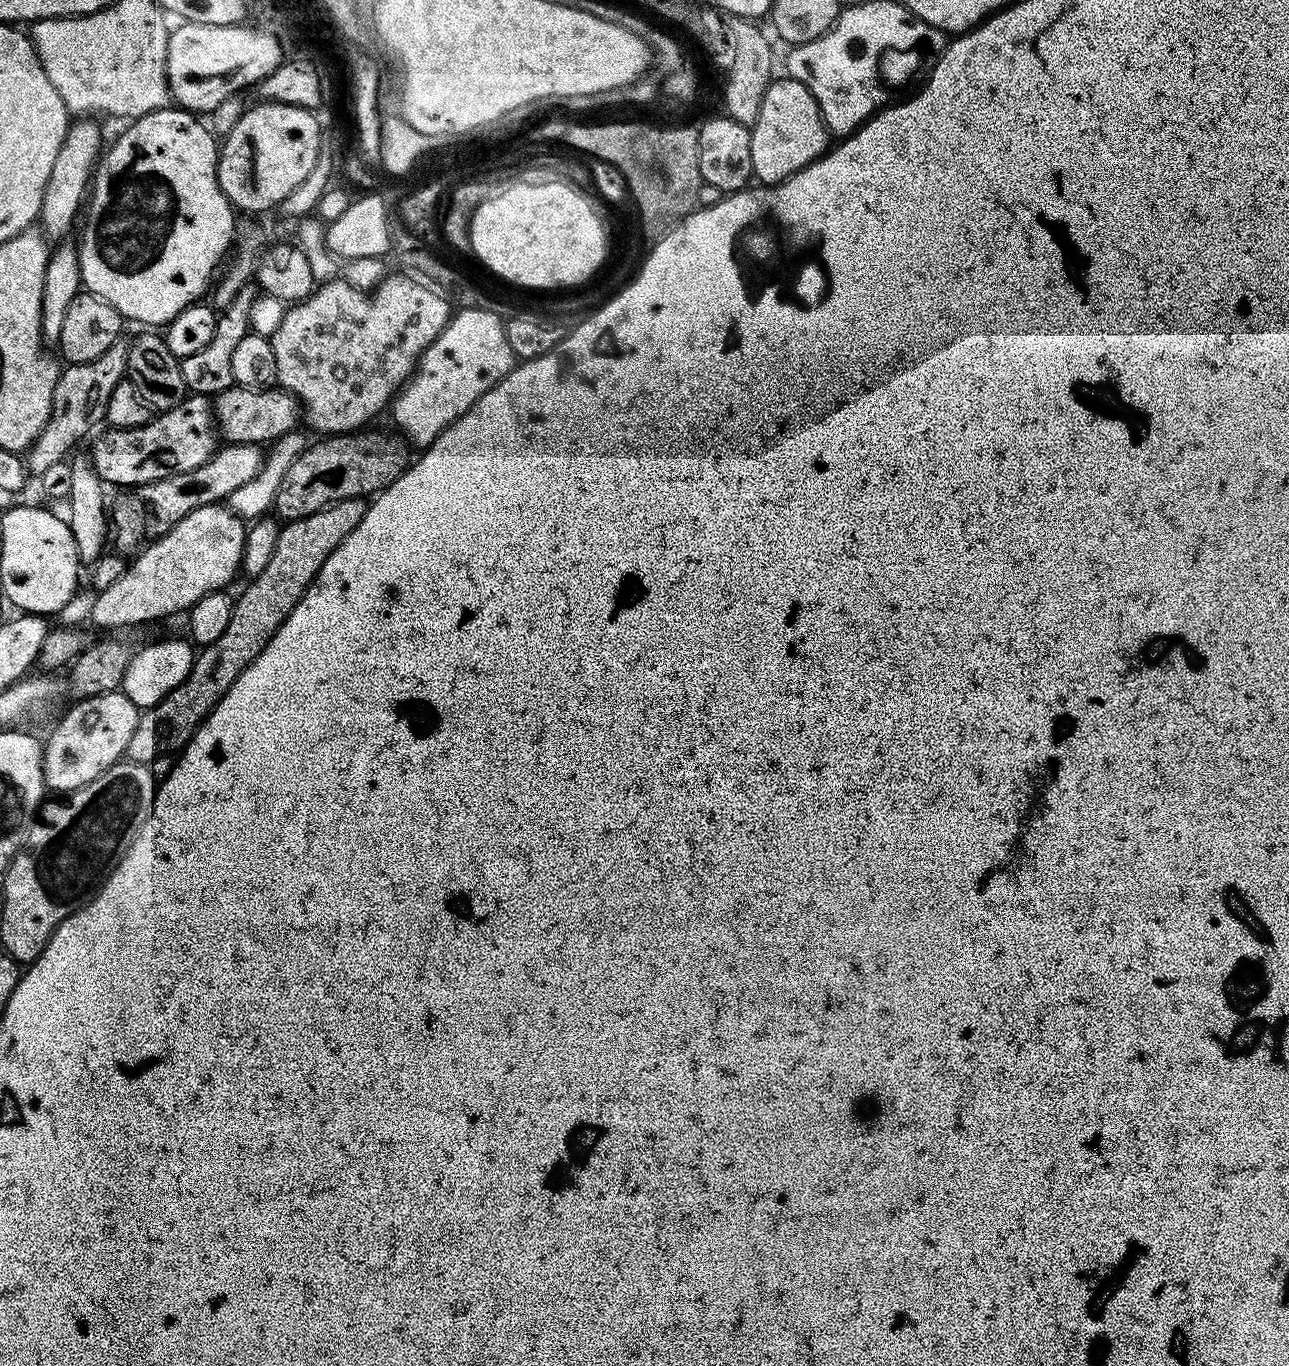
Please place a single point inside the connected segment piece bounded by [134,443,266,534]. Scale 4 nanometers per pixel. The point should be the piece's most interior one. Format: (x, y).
(166, 502)

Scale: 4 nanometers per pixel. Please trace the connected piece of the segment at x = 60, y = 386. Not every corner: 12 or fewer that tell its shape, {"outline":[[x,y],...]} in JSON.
{"outline":[[128,345],[67,365],[52,414],[26,453],[27,471],[62,462],[108,415]]}

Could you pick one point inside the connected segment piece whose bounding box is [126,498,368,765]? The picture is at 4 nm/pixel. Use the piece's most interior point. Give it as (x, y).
(304, 544)

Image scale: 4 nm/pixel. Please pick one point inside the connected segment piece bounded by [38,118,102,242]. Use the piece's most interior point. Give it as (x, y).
(70, 179)

